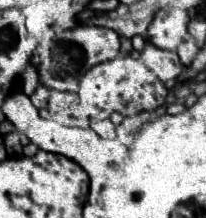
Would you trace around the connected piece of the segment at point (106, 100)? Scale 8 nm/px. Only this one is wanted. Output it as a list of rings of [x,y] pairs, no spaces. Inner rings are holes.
[[[116,57],[114,61],[106,61],[102,65],[94,65],[94,69],[86,71],[78,83],[80,101],[86,105],[90,117],[108,119],[114,111],[126,115],[136,115],[140,111],[154,111],[164,105],[168,89],[140,59],[134,57]]]

